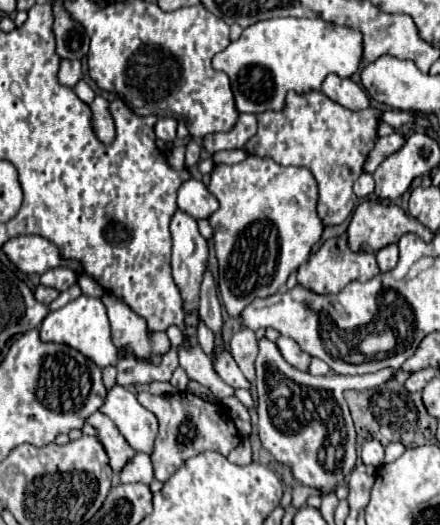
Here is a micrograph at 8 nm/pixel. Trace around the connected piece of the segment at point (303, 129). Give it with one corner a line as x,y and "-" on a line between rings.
291,91
285,97
285,109
263,111
257,115
259,131
253,135
253,139
249,139
249,143
245,143
245,151
257,157
271,157
279,165
307,167
319,187
319,219
323,225
339,225
355,207
357,197
353,193
353,183
363,173
363,163
377,141
381,115
383,109
377,107
349,111
321,91
307,91
303,95

